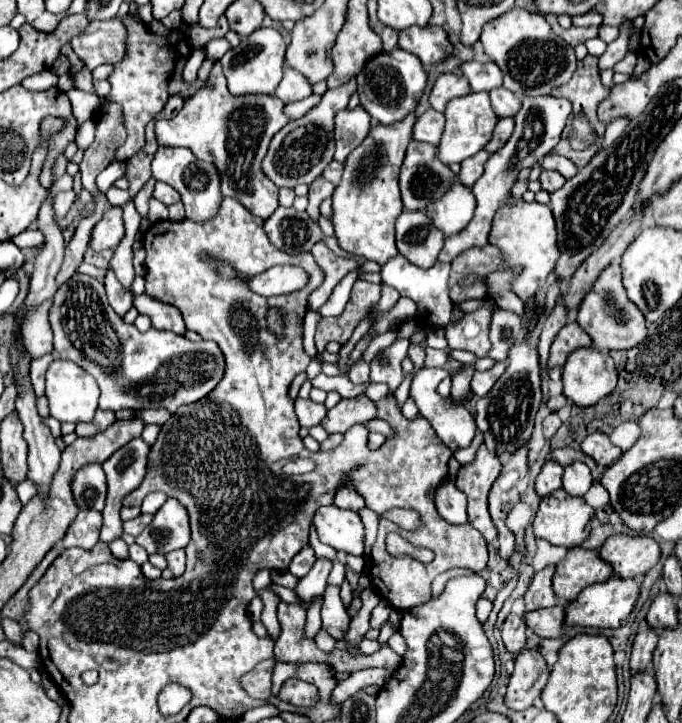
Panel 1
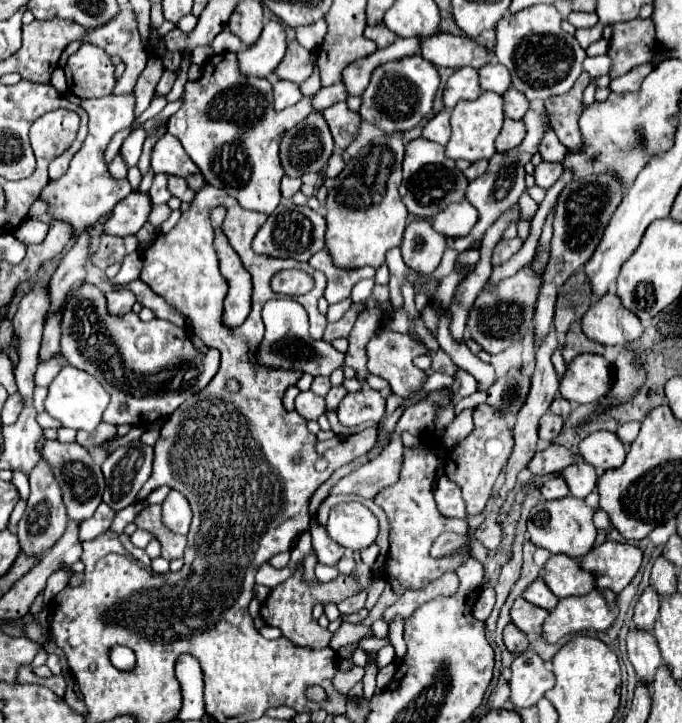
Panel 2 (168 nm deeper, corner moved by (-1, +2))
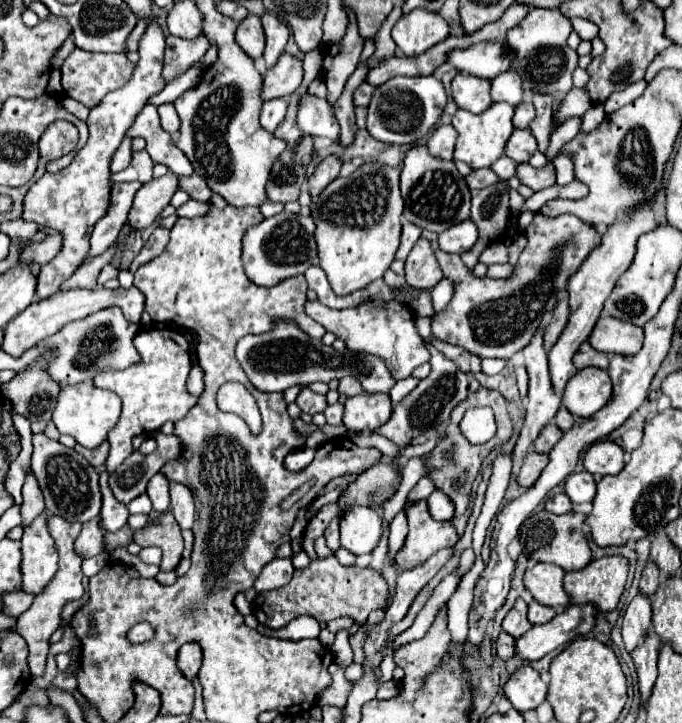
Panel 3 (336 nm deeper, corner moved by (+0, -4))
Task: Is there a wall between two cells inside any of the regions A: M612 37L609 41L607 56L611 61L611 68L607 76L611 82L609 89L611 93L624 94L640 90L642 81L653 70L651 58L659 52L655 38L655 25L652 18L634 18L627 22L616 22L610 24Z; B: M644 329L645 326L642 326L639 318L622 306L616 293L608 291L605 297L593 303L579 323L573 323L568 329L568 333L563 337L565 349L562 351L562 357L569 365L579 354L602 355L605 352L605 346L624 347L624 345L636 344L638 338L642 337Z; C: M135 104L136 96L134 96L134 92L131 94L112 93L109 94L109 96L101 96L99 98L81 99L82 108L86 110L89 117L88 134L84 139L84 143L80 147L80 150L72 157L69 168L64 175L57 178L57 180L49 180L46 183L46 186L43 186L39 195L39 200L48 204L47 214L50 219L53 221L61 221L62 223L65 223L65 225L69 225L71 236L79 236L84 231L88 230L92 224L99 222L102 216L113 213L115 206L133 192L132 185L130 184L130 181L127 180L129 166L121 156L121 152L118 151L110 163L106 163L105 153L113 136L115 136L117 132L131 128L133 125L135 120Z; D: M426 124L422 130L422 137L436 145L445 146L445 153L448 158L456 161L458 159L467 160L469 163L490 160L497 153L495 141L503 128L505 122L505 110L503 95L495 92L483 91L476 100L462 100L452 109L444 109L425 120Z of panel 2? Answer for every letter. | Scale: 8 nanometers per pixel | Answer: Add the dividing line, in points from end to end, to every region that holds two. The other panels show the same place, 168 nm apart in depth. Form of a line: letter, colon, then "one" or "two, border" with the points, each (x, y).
A: two, border (650, 62), (641, 63), (626, 73), (611, 79)
B: two, border (580, 322), (583, 333), (589, 339), (604, 346)
C: two, border (108, 163), (107, 169), (115, 177), (126, 177)
D: two, border (450, 110), (450, 136), (445, 146)

